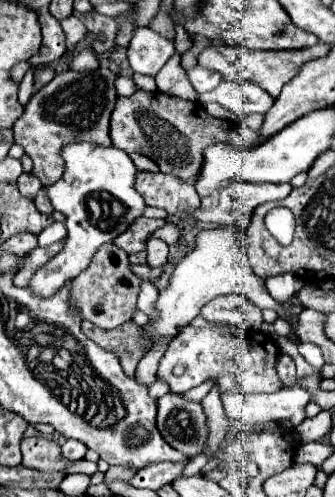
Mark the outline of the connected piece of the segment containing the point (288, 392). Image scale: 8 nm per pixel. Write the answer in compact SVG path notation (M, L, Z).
M298 383L282 387L270 395L246 395L246 393L224 393L220 395L224 411L230 419L238 419L250 425L266 425L270 421L288 419L298 427L304 419L304 407L310 401L310 393Z

